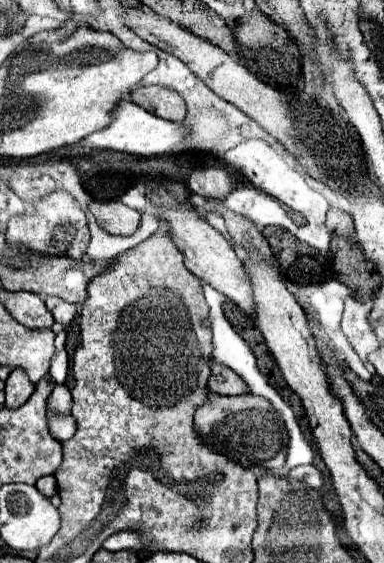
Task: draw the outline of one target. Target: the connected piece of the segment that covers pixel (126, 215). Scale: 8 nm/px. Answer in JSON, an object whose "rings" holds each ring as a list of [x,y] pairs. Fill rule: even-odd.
{"rings":[[[91,201],[89,211],[95,215],[99,227],[111,235],[131,235],[141,219],[135,209],[121,201]]]}

